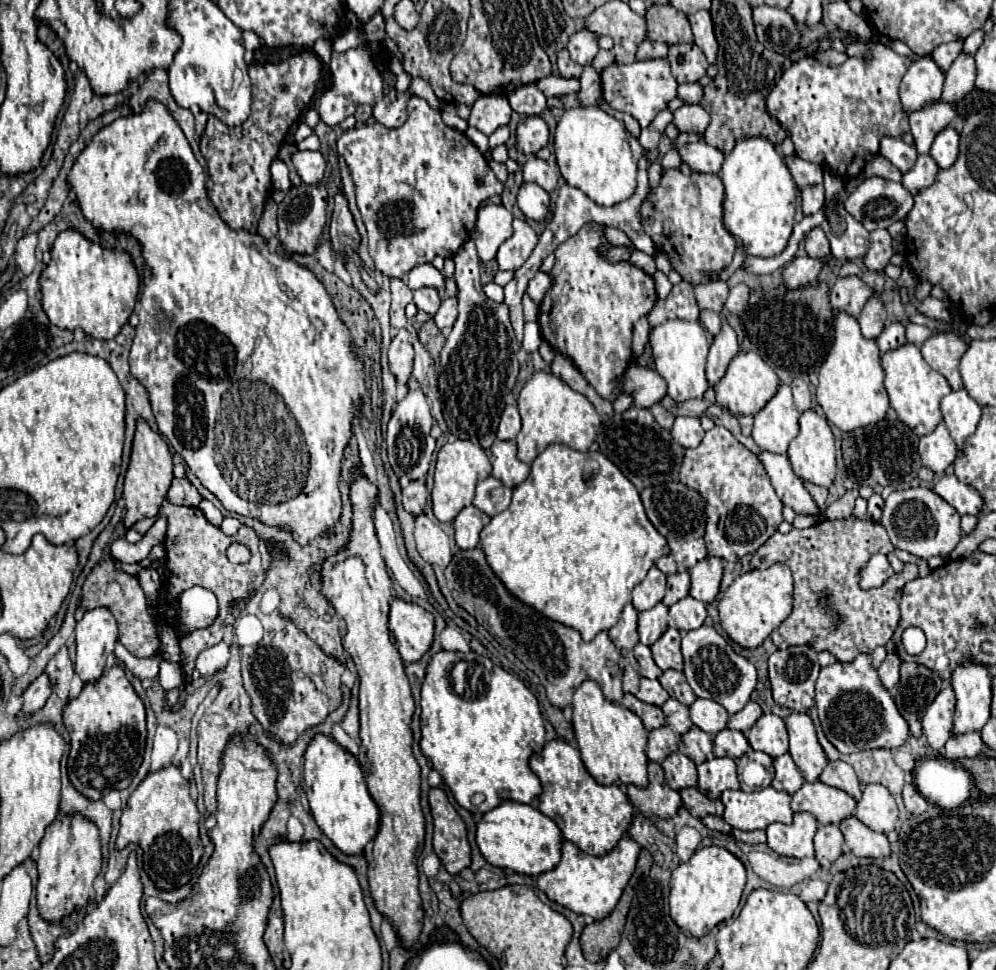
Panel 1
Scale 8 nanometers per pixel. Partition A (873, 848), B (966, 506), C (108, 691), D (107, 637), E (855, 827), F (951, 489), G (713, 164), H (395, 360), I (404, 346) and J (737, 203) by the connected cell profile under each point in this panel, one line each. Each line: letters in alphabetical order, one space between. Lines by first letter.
A E
B F
C
D
G
H I
J

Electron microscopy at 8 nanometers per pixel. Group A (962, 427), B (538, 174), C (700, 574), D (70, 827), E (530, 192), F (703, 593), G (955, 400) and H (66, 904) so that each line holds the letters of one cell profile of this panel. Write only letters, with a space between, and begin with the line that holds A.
A G
B
C F
D H
E

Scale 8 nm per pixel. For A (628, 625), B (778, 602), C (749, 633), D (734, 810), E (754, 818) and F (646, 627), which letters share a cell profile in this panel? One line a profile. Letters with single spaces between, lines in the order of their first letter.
A
B C
D E
F

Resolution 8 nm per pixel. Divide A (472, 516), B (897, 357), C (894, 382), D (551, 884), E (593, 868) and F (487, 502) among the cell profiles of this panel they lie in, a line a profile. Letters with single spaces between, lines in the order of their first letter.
A
B C
D E
F

